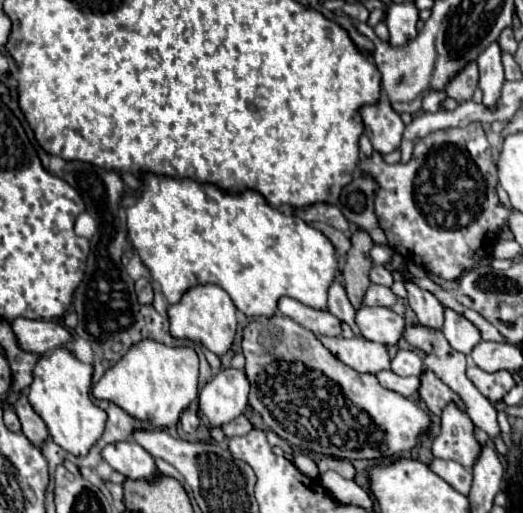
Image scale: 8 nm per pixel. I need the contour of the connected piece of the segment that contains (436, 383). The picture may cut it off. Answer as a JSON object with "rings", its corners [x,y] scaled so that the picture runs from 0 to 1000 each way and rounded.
{"rings":[[[826,723],[807,727],[807,747],[803,747],[799,770],[807,774],[807,782],[818,789],[818,797],[830,809],[841,809],[845,793],[853,793],[853,786],[860,786],[860,778],[868,778],[868,786],[876,786],[883,793],[883,782],[876,778],[876,770],[868,770],[860,762],[860,754],[853,754]]]}

